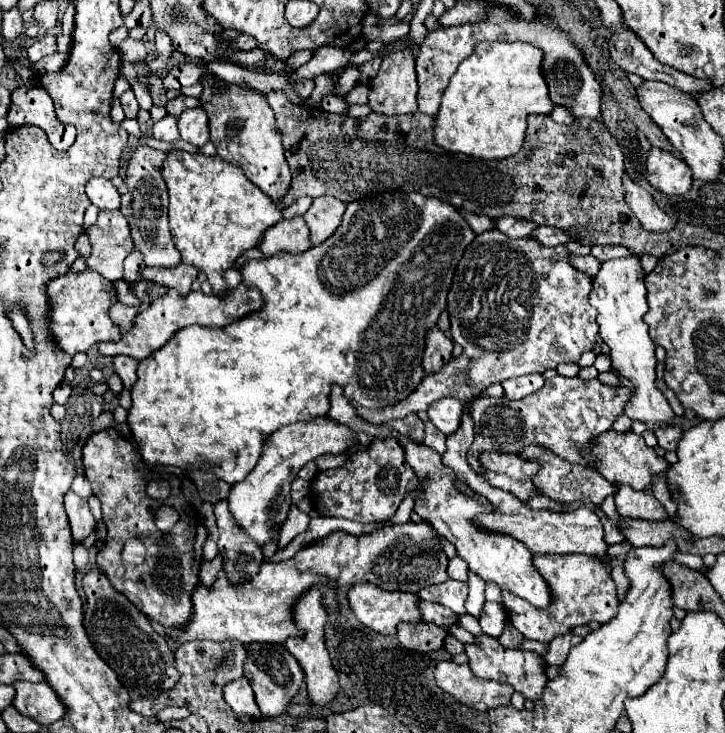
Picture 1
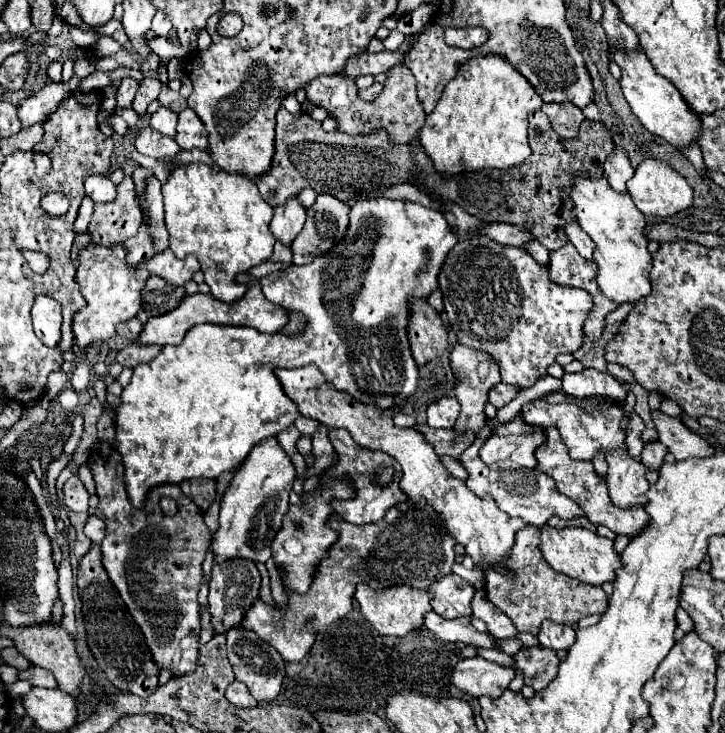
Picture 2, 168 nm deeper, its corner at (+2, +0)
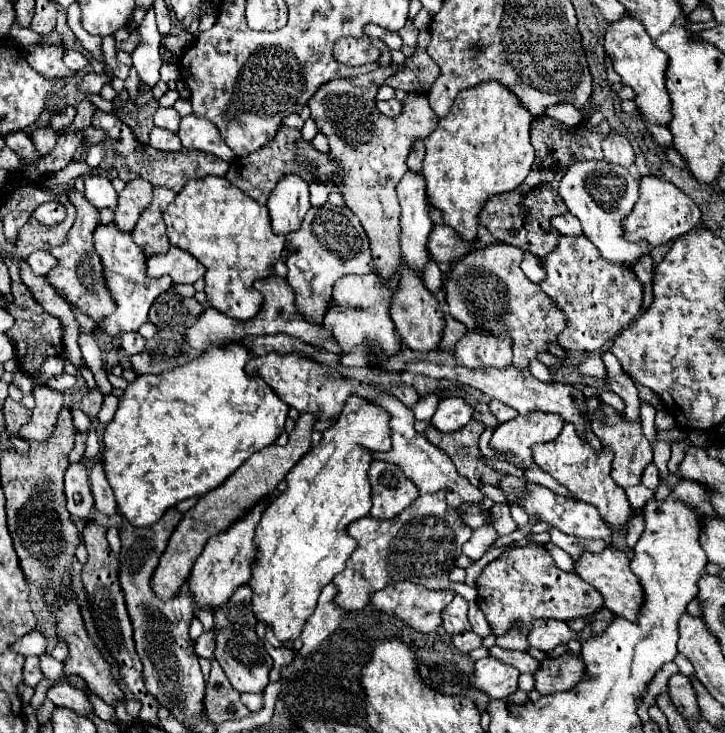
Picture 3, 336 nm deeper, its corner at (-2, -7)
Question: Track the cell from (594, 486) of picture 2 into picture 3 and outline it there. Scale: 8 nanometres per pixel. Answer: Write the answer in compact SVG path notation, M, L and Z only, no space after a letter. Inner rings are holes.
M567 423L563 427L563 431L557 439L535 445L533 461L543 471L553 475L561 485L565 485L571 493L575 493L579 501L595 505L599 509L601 517L605 519L605 523L609 523L611 527L623 525L629 519L629 515L633 515L633 509L631 509L631 503L629 503L625 491L621 487L617 487L617 483L613 483L613 477L611 477L613 453L607 447L603 447L597 453L589 443L581 443L581 437L577 435L577 431L571 423Z

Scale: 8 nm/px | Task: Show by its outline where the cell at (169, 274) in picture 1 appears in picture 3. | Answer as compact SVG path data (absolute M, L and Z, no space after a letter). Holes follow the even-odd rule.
M169 247L167 253L157 253L147 259L147 275L151 277L169 275L173 283L193 285L197 279L205 275L205 267L187 251Z

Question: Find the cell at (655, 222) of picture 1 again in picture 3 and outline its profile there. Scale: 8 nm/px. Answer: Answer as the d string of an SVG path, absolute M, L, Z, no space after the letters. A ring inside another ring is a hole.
M615 131L603 139L603 153L605 161L621 167L631 167L635 163L635 153L631 149L631 143L627 141L625 135L619 135Z

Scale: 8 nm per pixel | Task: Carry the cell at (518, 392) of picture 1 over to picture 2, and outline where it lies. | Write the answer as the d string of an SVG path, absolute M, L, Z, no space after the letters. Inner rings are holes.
M499 382L499 384L495 384L495 386L489 390L489 402L495 404L497 408L501 408L501 406L509 404L509 402L517 396L519 390L521 390L521 388L513 388L513 384Z

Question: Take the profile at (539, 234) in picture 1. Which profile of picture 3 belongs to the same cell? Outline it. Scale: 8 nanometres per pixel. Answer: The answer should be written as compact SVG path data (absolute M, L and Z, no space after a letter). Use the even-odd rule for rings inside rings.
M433 225L433 231L429 233L429 255L439 265L449 265L467 251L473 251L477 243L467 243L463 239L457 239L455 231L447 225Z

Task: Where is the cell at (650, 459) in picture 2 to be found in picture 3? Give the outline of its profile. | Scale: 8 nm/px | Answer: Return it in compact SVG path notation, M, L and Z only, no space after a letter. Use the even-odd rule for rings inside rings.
M653 463L647 465L645 471L641 473L641 485L649 487L649 489L657 489L657 485L659 485L659 471L657 471L657 467Z

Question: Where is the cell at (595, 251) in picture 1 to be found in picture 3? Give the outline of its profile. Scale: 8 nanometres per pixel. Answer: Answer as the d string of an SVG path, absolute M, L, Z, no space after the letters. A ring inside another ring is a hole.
M569 211L563 213L563 215L553 217L551 221L553 221L553 227L557 227L557 231L561 235L579 235L581 223L577 223L577 217L575 215L569 215Z

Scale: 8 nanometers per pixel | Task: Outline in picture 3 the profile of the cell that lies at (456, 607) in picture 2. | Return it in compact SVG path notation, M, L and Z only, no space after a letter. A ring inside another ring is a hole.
M455 595L455 599L443 609L443 629L449 635L457 635L463 631L471 631L469 619L467 619L467 601L461 595Z

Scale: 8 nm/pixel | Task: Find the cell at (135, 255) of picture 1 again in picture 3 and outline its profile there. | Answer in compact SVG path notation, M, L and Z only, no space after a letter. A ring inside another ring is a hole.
M155 187L151 207L139 217L133 229L135 243L143 247L147 255L165 253L171 247L167 239L167 227L163 221L163 213L165 213L165 207L173 203L173 199L175 199L175 191L169 191L165 187Z

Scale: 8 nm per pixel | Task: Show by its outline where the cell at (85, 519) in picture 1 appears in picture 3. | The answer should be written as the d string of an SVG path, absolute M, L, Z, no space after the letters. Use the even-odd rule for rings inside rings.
M79 461L69 465L65 473L65 495L67 495L67 509L73 517L91 517L93 509L93 493L89 483L89 465Z

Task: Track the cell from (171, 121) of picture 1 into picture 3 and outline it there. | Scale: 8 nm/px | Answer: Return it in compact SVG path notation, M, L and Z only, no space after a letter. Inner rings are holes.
M159 107L157 113L153 115L153 121L155 121L157 127L169 129L169 131L173 131L173 133L177 133L177 129L179 129L179 119L181 119L181 117L179 117L179 113L177 113L173 107L169 107L169 109Z

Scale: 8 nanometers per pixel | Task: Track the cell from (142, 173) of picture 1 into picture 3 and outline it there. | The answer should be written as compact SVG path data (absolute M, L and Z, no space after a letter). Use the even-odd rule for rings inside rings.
M153 127L149 145L155 149L161 149L161 151L181 151L181 147L183 147L177 133L171 133L171 131L165 131L159 127Z

